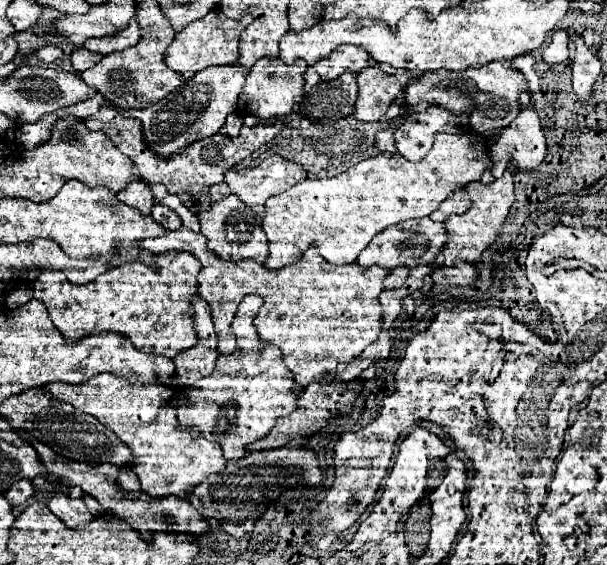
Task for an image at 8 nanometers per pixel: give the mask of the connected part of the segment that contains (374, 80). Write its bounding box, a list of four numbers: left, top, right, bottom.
[354,66,402,122]

